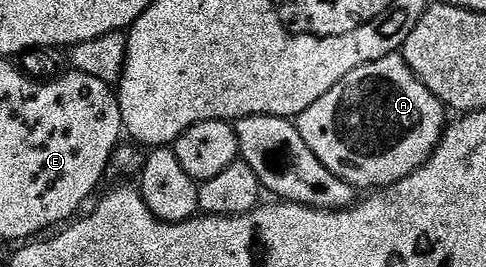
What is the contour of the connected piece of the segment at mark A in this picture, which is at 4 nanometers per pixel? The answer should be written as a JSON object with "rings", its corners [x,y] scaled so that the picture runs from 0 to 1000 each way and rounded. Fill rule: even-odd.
{"rings":[[[802,199],[790,221],[743,243],[733,251],[733,266],[708,281],[683,341],[658,356],[634,416],[609,442],[609,464],[626,536],[634,536],[634,566],[642,566],[642,581],[683,640],[683,655],[737,715],[784,715],[796,693],[813,693],[823,670],[848,655],[893,577],[922,464],[918,434],[922,412],[903,363],[872,326],[825,206]]]}

